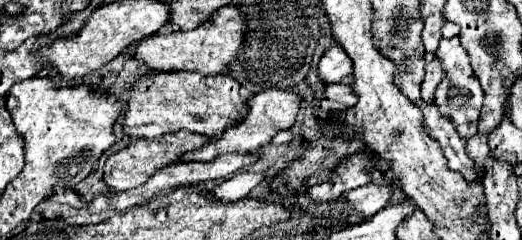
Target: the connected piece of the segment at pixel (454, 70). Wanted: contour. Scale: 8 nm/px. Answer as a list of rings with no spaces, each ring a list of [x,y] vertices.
[[[453,37],[453,39],[441,39],[439,43],[439,49],[437,53],[447,69],[447,79],[443,79],[437,87],[437,93],[435,93],[435,105],[439,107],[439,111],[449,117],[457,129],[457,133],[463,137],[463,139],[469,139],[477,133],[477,121],[479,121],[479,111],[483,107],[483,89],[477,81],[477,77],[473,75],[473,69],[471,69],[471,63],[469,63],[469,57],[467,57],[467,51],[461,47],[459,43],[459,37]]]

